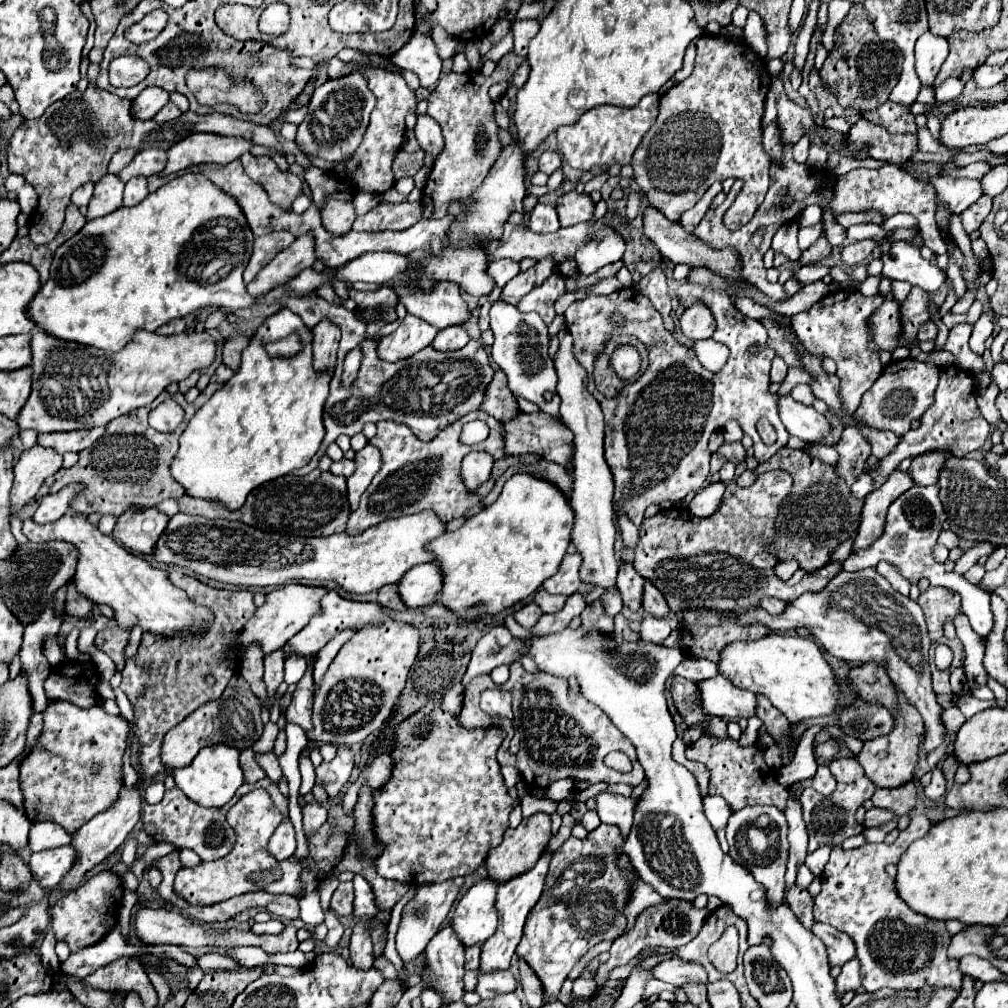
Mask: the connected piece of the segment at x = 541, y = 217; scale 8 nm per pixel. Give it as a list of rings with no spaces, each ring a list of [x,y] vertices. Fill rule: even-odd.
[[[536,204],[534,210],[532,210],[532,218],[530,218],[528,228],[530,228],[532,232],[538,232],[538,234],[556,232],[556,230],[560,228],[556,208],[550,206],[550,204]]]

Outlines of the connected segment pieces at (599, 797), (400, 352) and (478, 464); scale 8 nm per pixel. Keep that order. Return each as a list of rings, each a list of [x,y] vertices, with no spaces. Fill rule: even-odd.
[[[646,778],[635,787],[631,796],[620,796],[612,792],[600,792],[596,794],[596,812],[602,822],[620,826],[620,832],[628,836],[632,828],[632,814],[634,814],[634,802],[641,796],[648,785]]]
[[[406,314],[400,320],[400,326],[396,328],[396,332],[384,336],[378,342],[378,348],[376,348],[378,358],[388,360],[388,362],[408,358],[408,356],[416,354],[418,350],[430,346],[436,332],[438,330],[434,326],[428,326],[428,322],[420,322],[420,318]]]
[[[470,452],[462,460],[462,478],[464,478],[464,484],[470,490],[478,490],[484,482],[490,480],[492,464],[494,464],[494,458],[490,454]]]

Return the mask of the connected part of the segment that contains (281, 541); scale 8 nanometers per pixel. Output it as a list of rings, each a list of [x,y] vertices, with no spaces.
[[[432,510],[384,520],[358,536],[332,534],[324,538],[262,532],[244,522],[210,520],[178,512],[160,536],[154,556],[158,562],[178,564],[226,584],[278,586],[290,580],[334,580],[348,592],[366,594],[398,582],[412,566],[434,562],[426,544],[444,532],[446,522],[438,514],[432,514]]]

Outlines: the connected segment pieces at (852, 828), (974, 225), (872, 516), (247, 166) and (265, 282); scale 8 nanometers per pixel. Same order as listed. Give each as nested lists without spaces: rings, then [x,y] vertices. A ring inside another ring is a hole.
[[[838,758],[832,762],[832,774],[838,782],[836,790],[830,796],[822,796],[818,792],[814,792],[812,788],[804,790],[800,796],[800,804],[804,810],[804,822],[810,834],[810,844],[808,844],[808,852],[814,852],[816,848],[830,844],[830,846],[838,846],[842,840],[860,834],[864,828],[856,822],[854,814],[856,810],[864,804],[864,800],[872,798],[876,786],[870,778],[866,778],[864,770],[860,770],[860,764],[856,762],[856,758]]]
[[[980,198],[980,200],[976,200],[972,206],[968,206],[960,214],[962,216],[962,226],[964,226],[966,234],[970,234],[972,230],[980,228],[984,218],[990,214],[990,208],[992,208],[992,198]]]
[[[894,470],[890,478],[878,490],[868,494],[868,498],[864,500],[864,508],[862,508],[862,520],[860,520],[860,530],[856,536],[854,550],[870,546],[882,534],[888,506],[912,486],[914,482],[912,478],[908,478],[908,472]]]
[[[246,152],[240,160],[246,174],[266,190],[268,198],[272,198],[272,204],[292,210],[292,202],[302,194],[302,182],[296,174],[282,172],[270,156],[252,156]]]
[[[302,234],[292,242],[292,246],[288,246],[288,250],[276,254],[276,258],[256,276],[256,280],[248,284],[248,292],[252,296],[266,294],[272,286],[286,282],[300,270],[310,268],[314,262],[316,262],[316,242],[312,234]]]

